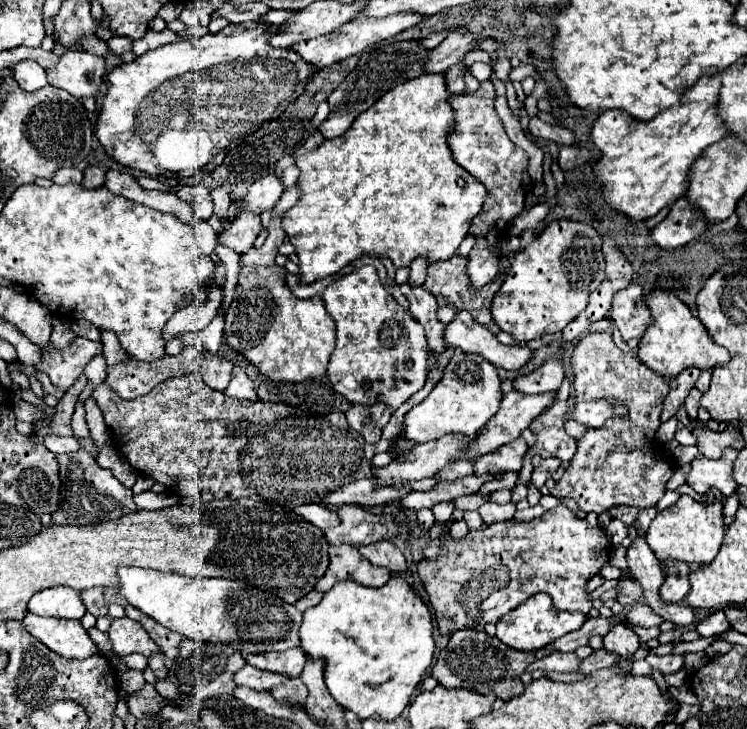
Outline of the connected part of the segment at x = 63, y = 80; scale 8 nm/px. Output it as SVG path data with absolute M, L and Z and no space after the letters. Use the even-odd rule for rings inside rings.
M68 49L60 61L46 71L52 87L64 89L76 99L98 97L104 73L104 59L82 49Z

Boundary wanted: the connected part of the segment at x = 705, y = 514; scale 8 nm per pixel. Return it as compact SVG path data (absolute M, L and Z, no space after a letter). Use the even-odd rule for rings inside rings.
M716 491L716 500L698 503L690 497L680 497L672 507L660 511L648 527L646 543L652 547L658 559L678 559L686 563L710 563L724 539L724 495Z

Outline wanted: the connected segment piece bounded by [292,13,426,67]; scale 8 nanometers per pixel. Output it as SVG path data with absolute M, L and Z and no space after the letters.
M396 13L396 15L380 17L380 19L378 17L356 17L354 21L350 21L350 25L342 25L342 29L336 29L334 33L330 33L326 37L318 37L318 39L310 39L310 41L300 41L298 45L292 45L292 49L296 53L300 53L304 61L308 61L308 63L312 63L316 67L328 67L328 65L332 65L336 61L342 61L346 57L352 57L352 55L364 51L364 47L370 47L376 41L394 37L396 33L422 23L424 19L426 17L418 15L418 13Z

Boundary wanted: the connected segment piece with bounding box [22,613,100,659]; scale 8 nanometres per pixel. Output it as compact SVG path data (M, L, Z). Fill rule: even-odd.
M28 613L22 621L26 631L42 641L50 651L66 659L86 659L94 653L100 653L98 645L90 639L80 621L40 617Z

